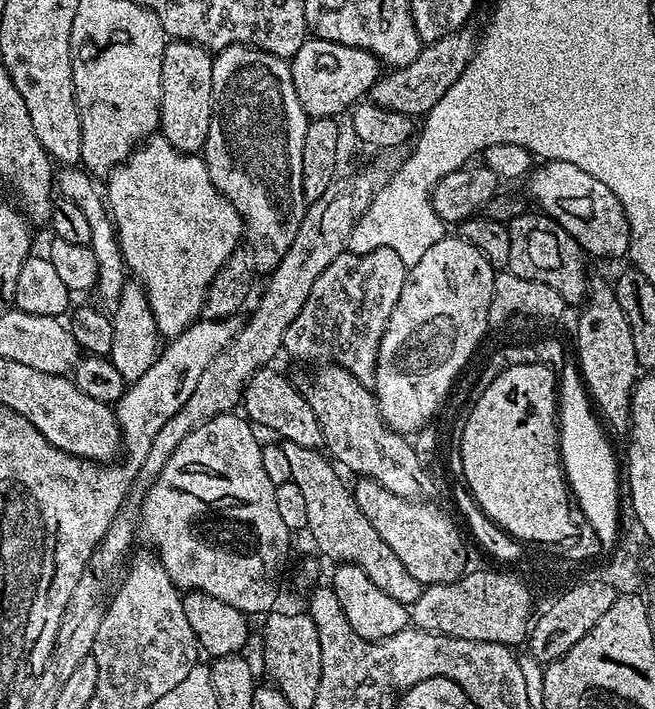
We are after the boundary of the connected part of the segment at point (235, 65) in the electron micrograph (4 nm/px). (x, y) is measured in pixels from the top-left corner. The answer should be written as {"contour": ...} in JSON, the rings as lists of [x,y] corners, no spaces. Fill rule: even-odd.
{"contour":[[[231,44],[215,53],[212,61],[212,117],[210,118],[210,134],[206,134],[206,142],[202,149],[204,164],[210,174],[210,182],[227,200],[238,210],[238,214],[244,219],[244,235],[247,251],[250,253],[252,263],[257,273],[271,274],[278,266],[278,262],[290,250],[290,244],[298,234],[298,226],[302,226],[302,218],[306,201],[302,190],[302,146],[306,135],[306,128],[310,117],[302,110],[302,102],[298,102],[298,94],[294,90],[294,78],[292,77],[292,65],[283,56],[275,56],[261,48],[255,48],[252,44]]]}

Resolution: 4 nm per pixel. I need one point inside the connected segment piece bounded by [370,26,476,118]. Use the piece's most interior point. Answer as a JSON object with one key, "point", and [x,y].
{"point":[414,90]}

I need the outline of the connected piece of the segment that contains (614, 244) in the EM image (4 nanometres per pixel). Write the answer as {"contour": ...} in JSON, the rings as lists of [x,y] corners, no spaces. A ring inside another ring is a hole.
{"contour":[[[546,160],[537,163],[526,177],[531,203],[570,234],[589,257],[605,256],[616,260],[628,256],[630,222],[622,210],[622,202],[614,198],[610,186],[602,186],[594,174],[578,170],[574,162]]]}

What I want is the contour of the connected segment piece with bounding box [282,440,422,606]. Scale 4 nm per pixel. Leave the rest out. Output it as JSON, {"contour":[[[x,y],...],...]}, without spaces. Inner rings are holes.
{"contour":[[[289,440],[283,441],[283,448],[290,461],[292,481],[302,490],[306,498],[307,535],[312,535],[316,548],[324,556],[329,556],[336,564],[353,564],[366,570],[370,582],[381,590],[386,590],[390,598],[412,605],[420,596],[422,586],[418,578],[413,578],[406,571],[406,566],[398,559],[398,554],[382,542],[382,534],[370,526],[370,518],[358,510],[356,493],[347,484],[338,471],[337,465],[320,448],[298,446]],[[337,472],[337,473],[336,473]]]}

